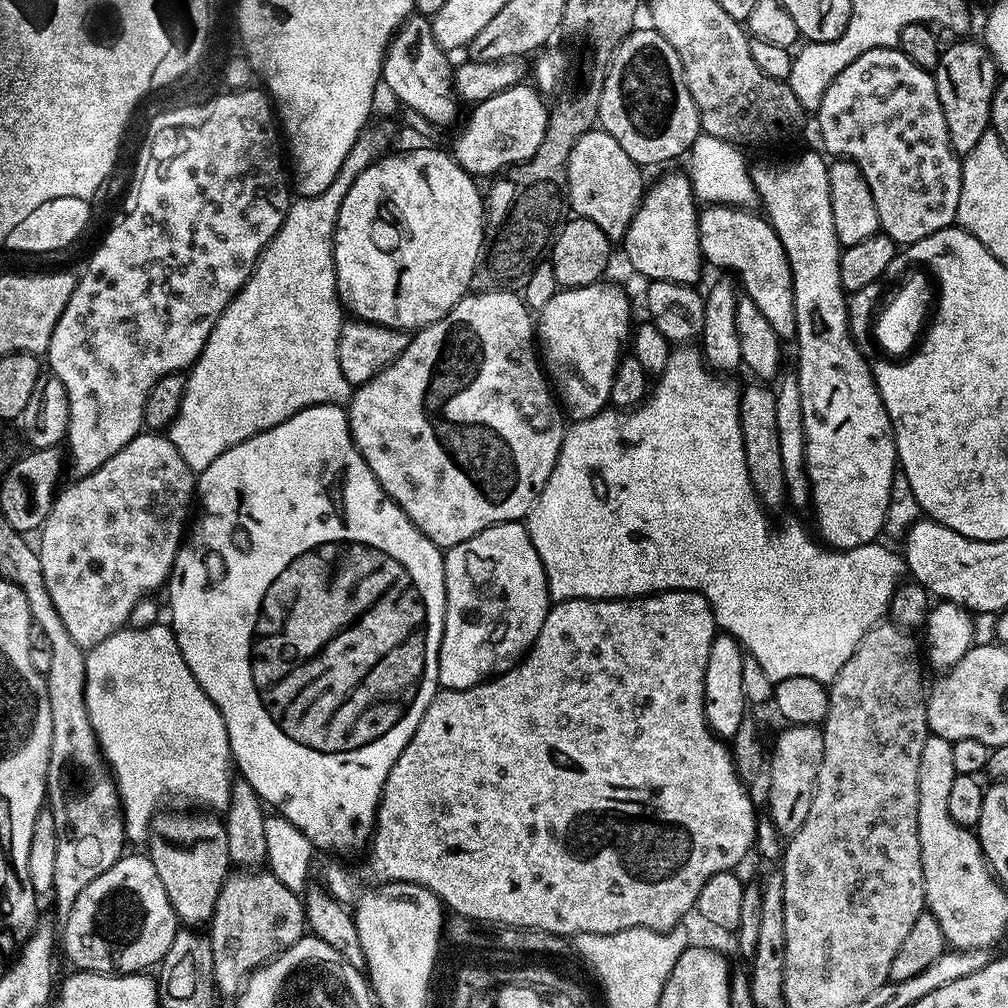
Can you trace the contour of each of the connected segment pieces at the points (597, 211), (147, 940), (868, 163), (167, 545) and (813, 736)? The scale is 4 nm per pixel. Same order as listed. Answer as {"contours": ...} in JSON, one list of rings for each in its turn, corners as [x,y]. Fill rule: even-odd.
{"contours":[[[[597,126],[582,134],[578,142],[574,142],[574,150],[570,150],[567,207],[571,211],[573,208],[579,219],[594,222],[609,240],[623,241],[646,191],[646,179],[640,172],[643,172],[641,165],[636,164],[608,132]]],[[[125,854],[121,856],[118,862],[114,862],[114,866],[110,866],[110,870],[106,870],[106,874],[98,874],[98,878],[94,878],[94,882],[90,882],[90,886],[86,886],[86,890],[82,890],[82,894],[78,894],[77,900],[74,902],[74,910],[70,910],[70,914],[62,921],[62,952],[68,955],[68,960],[81,972],[111,972],[113,974],[140,974],[145,970],[152,970],[159,965],[164,959],[166,950],[170,950],[170,942],[174,942],[178,931],[178,921],[174,910],[170,906],[170,898],[166,898],[166,889],[162,886],[162,878],[158,878],[158,870],[154,870],[154,862],[147,854],[140,856],[131,856]]],[[[899,47],[866,50],[866,54],[854,58],[854,62],[850,62],[850,66],[846,66],[842,74],[834,78],[834,82],[830,82],[826,94],[822,94],[822,102],[820,107],[815,109],[814,116],[816,116],[817,126],[820,127],[820,140],[825,148],[823,151],[832,158],[853,160],[858,170],[862,170],[866,178],[866,186],[870,186],[870,194],[874,194],[874,206],[878,206],[880,232],[883,235],[889,236],[898,246],[907,246],[922,238],[930,238],[930,234],[943,228],[951,228],[956,224],[958,194],[962,194],[962,170],[960,169],[962,160],[950,146],[950,134],[946,130],[946,114],[942,114],[942,102],[938,102],[936,78],[929,69],[914,66],[914,62],[910,62],[910,58],[906,58],[906,54],[902,54]]],[[[144,430],[133,440],[126,442],[126,446],[122,446],[122,450],[118,450],[118,454],[114,454],[114,458],[106,458],[106,462],[102,462],[102,466],[98,466],[98,470],[73,479],[71,481],[73,484],[69,488],[64,486],[59,489],[56,501],[52,503],[50,514],[39,529],[38,551],[42,562],[42,578],[46,578],[46,588],[50,590],[50,598],[53,599],[54,606],[58,609],[58,618],[62,618],[66,630],[70,633],[70,638],[74,638],[74,642],[78,642],[80,648],[90,650],[101,644],[106,638],[110,638],[115,632],[121,631],[128,624],[130,610],[134,610],[134,606],[138,606],[140,600],[151,597],[156,594],[152,592],[158,591],[159,588],[161,591],[167,585],[168,575],[172,573],[174,566],[174,558],[186,535],[186,525],[189,523],[188,511],[194,508],[197,479],[197,473],[192,472],[190,466],[186,466],[182,454],[178,454],[174,442],[170,442],[167,435]]],[[[788,724],[776,736],[766,760],[768,778],[767,819],[772,821],[781,837],[787,838],[802,830],[802,822],[810,814],[810,802],[816,789],[818,770],[822,766],[824,733],[817,725]]]]}

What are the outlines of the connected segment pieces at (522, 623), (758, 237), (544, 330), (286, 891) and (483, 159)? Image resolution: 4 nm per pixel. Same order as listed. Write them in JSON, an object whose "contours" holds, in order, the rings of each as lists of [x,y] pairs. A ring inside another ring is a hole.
{"contours":[[[[507,520],[501,524],[490,526],[474,538],[466,538],[466,542],[458,542],[453,548],[443,553],[444,557],[444,593],[446,594],[446,606],[444,607],[444,633],[440,643],[440,684],[445,689],[472,688],[475,684],[483,684],[484,681],[500,676],[508,672],[515,664],[524,659],[533,642],[538,638],[538,630],[542,630],[542,622],[546,622],[546,614],[550,607],[548,583],[546,582],[546,570],[542,566],[542,558],[538,558],[538,550],[534,550],[534,542],[530,542],[530,534],[527,527],[521,521]]],[[[705,205],[699,216],[699,244],[703,259],[733,272],[745,295],[758,306],[770,326],[782,340],[796,335],[796,307],[793,302],[793,280],[789,260],[781,239],[765,217],[755,211],[732,205]]],[[[604,283],[560,288],[554,298],[539,309],[534,324],[542,367],[558,389],[558,400],[563,411],[573,421],[585,420],[605,411],[610,401],[610,386],[614,382],[616,367],[620,364],[620,347],[623,344],[625,347],[634,324],[632,304],[627,294],[616,284]]],[[[271,870],[233,871],[218,894],[206,935],[214,958],[217,993],[235,998],[257,968],[304,939],[304,901],[293,889],[282,886]]],[[[521,82],[502,90],[502,94],[494,94],[494,98],[477,103],[450,147],[450,155],[473,178],[492,178],[534,158],[534,150],[538,150],[548,125],[550,108],[544,105],[543,99],[545,97],[531,83]]]]}

